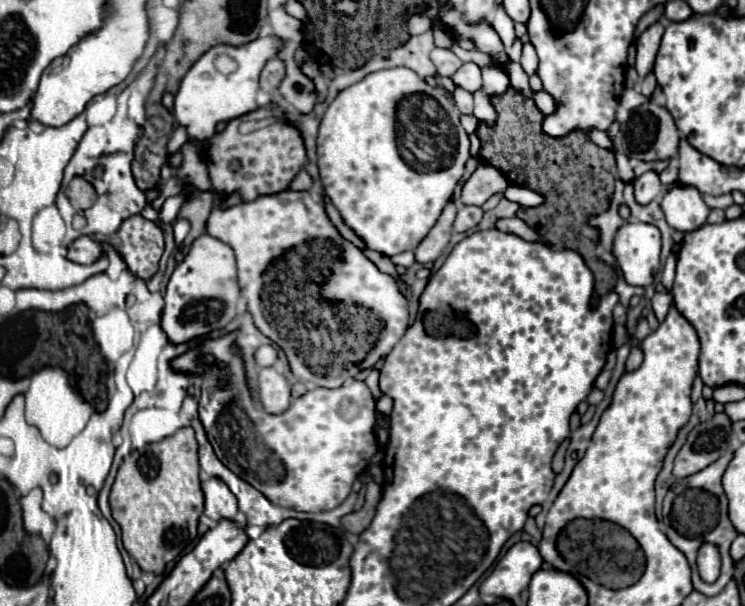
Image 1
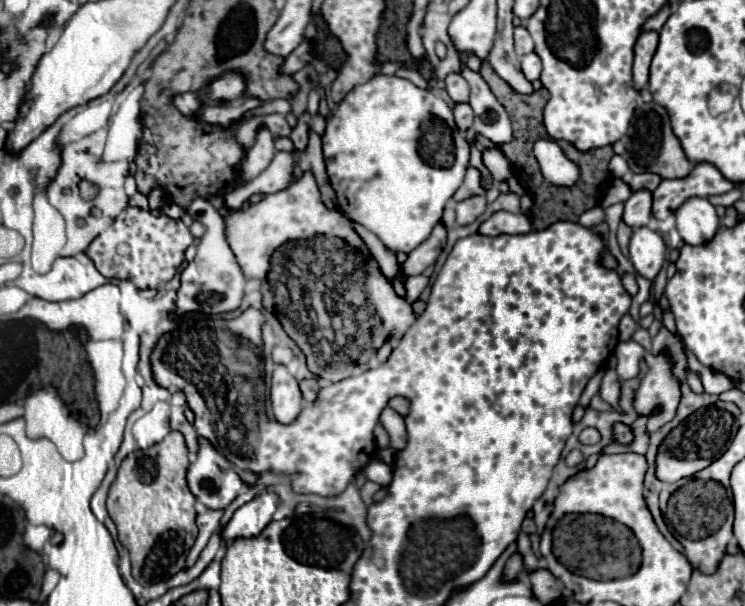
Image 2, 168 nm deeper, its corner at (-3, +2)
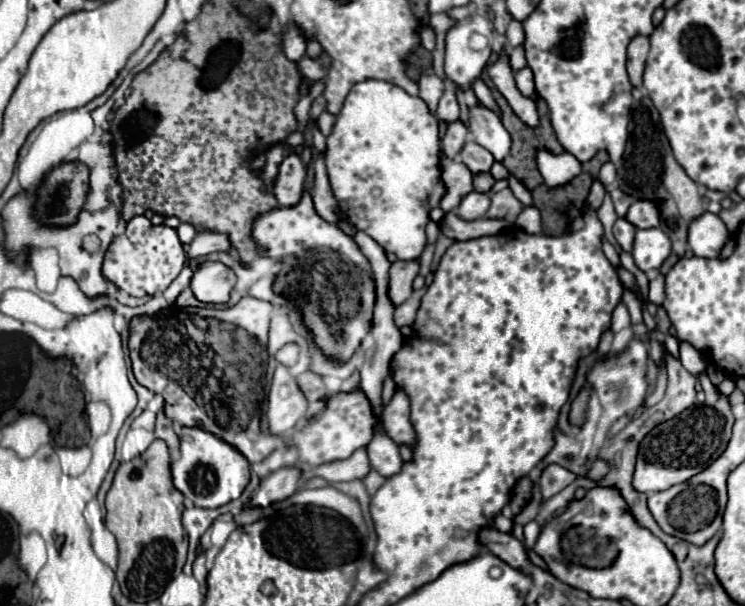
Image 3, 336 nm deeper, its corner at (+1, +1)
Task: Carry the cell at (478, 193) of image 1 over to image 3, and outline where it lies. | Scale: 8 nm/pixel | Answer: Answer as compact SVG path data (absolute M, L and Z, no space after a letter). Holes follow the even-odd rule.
M445 159L443 161L443 181L447 185L447 193L441 199L439 207L449 213L449 211L455 211L461 199L473 191L473 173L459 159L453 159L453 161Z

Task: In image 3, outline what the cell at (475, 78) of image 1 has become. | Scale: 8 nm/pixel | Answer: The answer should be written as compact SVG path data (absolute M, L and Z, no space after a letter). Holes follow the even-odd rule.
M447 87L441 95L439 107L437 107L437 117L445 123L453 123L459 119L459 103L457 103L457 95L455 89Z

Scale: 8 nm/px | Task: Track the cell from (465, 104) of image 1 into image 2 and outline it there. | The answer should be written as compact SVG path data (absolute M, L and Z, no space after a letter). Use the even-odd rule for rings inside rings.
M457 104L455 106L455 124L461 132L465 132L467 128L473 126L473 110L469 108L469 104Z

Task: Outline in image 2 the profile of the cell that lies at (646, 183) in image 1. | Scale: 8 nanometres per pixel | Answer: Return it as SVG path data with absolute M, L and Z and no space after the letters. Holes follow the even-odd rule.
M639 190L635 194L631 194L631 198L625 202L625 210L623 210L623 222L629 228L641 228L641 226L649 226L651 224L651 192L647 190Z

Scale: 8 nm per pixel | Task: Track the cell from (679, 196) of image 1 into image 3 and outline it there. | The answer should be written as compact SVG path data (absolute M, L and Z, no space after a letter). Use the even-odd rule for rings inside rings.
M705 211L701 217L689 223L687 243L697 257L707 257L707 259L717 257L727 239L729 231L715 213Z

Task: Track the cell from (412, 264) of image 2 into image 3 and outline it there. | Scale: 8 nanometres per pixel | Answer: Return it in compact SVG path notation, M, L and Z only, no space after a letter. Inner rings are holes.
M395 261L389 271L389 297L395 305L403 303L411 293L411 283L419 273L419 261Z

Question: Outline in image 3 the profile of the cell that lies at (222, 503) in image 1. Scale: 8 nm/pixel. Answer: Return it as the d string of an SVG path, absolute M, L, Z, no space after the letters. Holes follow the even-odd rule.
M183 427L179 431L179 439L181 459L173 461L171 473L175 487L187 499L191 499L197 507L215 509L237 499L243 493L245 485L249 483L249 463L237 449L197 427Z

